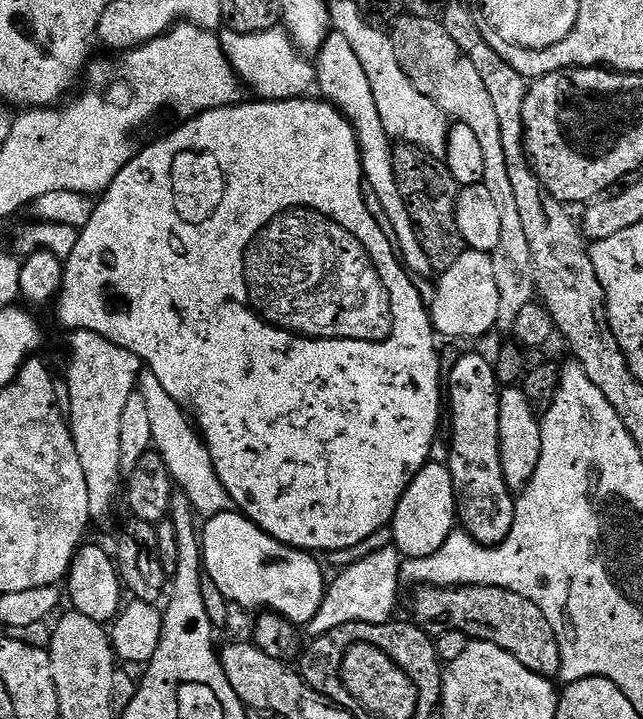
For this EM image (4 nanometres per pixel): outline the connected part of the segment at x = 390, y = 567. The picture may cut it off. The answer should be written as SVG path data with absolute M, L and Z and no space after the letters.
M389 544L368 552L358 562L341 569L336 574L336 580L329 583L318 614L306 625L308 638L316 639L344 625L389 623L398 602L398 588L402 586L400 570L403 561L396 546Z

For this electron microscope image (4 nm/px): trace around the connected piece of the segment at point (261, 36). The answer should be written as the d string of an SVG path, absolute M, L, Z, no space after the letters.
M275 28L264 32L239 32L236 29L223 29L221 31L220 45L223 46L223 52L227 54L232 68L236 75L240 77L243 83L252 91L256 92L259 99L265 100L292 100L305 97L311 87L316 84L315 65L308 62L291 35L282 28Z

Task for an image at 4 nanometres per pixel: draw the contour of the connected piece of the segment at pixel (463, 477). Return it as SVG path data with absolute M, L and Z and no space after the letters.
M464 352L458 358L454 370L447 373L446 392L452 395L452 452L456 456L447 457L446 463L456 491L456 515L458 524L475 540L492 548L501 544L510 534L514 526L516 502L514 493L508 489L506 474L502 472L500 457L500 435L498 434L498 418L500 417L500 393L502 386L496 380L496 369L493 361L476 352Z

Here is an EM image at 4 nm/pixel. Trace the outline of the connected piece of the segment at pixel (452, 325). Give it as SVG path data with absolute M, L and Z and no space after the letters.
M466 250L454 266L439 273L436 293L430 296L432 327L441 337L457 336L460 340L472 340L484 336L496 328L498 318L498 290L494 280L494 266L487 252Z

